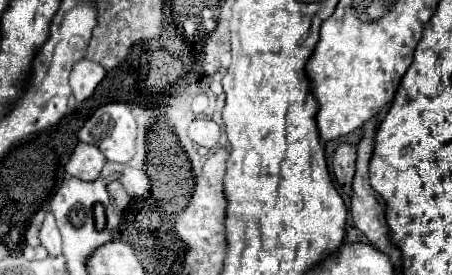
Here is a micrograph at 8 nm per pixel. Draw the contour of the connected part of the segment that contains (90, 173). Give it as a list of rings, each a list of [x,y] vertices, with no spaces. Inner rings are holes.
[[[77,143],[77,147],[71,153],[71,159],[65,165],[65,171],[73,177],[85,179],[85,181],[95,181],[105,165],[105,157],[99,149],[87,143]]]

